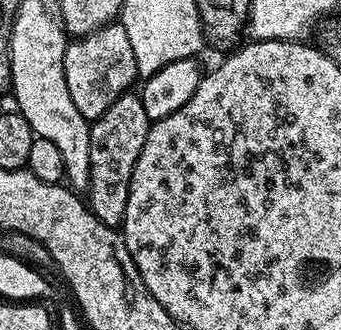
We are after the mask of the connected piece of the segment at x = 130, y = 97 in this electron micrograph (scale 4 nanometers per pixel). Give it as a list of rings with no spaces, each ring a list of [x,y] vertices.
[[[134,92],[122,94],[112,108],[104,112],[104,116],[93,119],[90,126],[90,183],[84,189],[84,198],[96,220],[115,228],[121,227],[128,208],[132,172],[151,125],[152,121],[144,112],[144,104]]]

